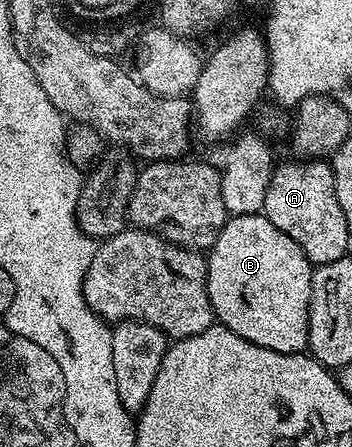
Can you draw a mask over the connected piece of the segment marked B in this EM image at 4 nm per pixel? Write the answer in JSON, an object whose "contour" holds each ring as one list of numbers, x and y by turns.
{"contour":[[264,213,260,214,234,214,226,222,224,228,219,232,215,244,207,251,207,296,211,300,213,317,222,326,226,326,235,336,243,336,251,344,259,344,263,348,271,348,271,352,283,352,284,354,300,354,309,345,309,305,311,304,311,280,315,266,310,262,309,257,287,236,287,232,279,232,271,220,265,218]]}

